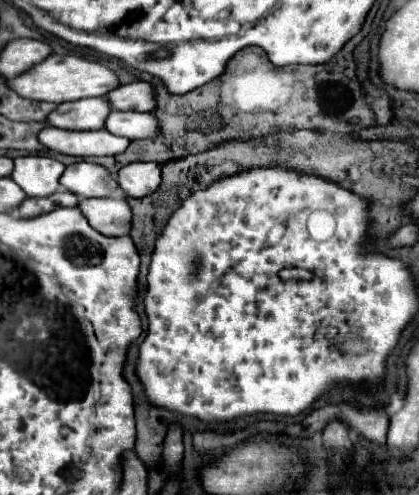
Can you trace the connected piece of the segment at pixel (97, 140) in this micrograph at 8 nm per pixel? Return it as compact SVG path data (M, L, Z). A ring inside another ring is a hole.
M46 126L40 130L38 140L60 154L68 156L114 156L118 152L124 152L128 148L128 140L110 134L108 130L94 130L94 134L86 132L72 132L72 130L58 130L52 126Z

